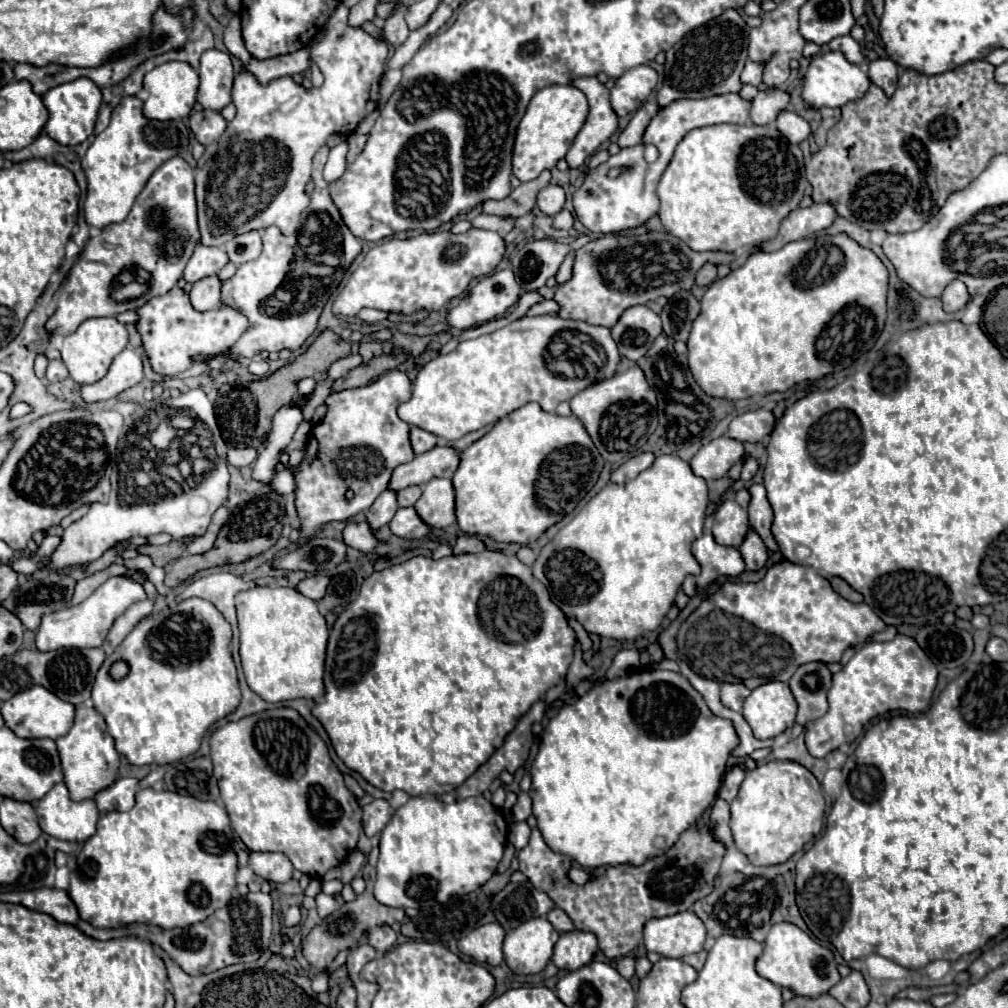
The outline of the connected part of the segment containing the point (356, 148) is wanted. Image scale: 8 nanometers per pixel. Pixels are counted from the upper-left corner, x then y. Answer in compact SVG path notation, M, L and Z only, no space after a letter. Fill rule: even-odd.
M351 134L349 138L347 138L347 142L349 142L349 154L347 154L347 162L353 162L355 158L357 158L357 154L363 150L363 146L365 146L365 142L367 142L367 136L361 136L361 134Z

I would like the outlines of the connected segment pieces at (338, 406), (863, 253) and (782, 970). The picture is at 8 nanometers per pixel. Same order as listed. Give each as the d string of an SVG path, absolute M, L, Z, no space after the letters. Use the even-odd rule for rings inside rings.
M391 370L385 376L381 376L377 382L371 382L367 386L331 392L323 402L327 406L323 420L311 428L309 440L307 440L307 452L305 452L301 464L293 468L289 464L289 454L287 452L281 454L281 464L287 470L291 470L295 476L295 508L299 514L299 522L301 522L299 532L303 538L317 536L327 522L335 522L335 520L347 522L353 516L357 516L359 512L365 512L373 504L373 500L383 490L387 490L393 470L399 464L411 462L411 458L415 454L413 454L413 448L409 442L409 424L397 416L399 402L407 402L407 398L411 398L411 382L409 382L407 374L399 372L399 370ZM343 450L351 450L357 454L363 452L365 456L341 456ZM347 490L353 490L353 494L355 494L351 500L345 498Z
M847 234L803 238L775 252L755 252L741 268L707 288L701 300L701 314L693 322L687 340L691 372L707 394L729 400L785 392L799 382L839 372L871 350L883 332L887 278L887 268L875 252L859 246Z
M779 922L769 930L765 940L765 950L757 958L757 972L763 978L771 980L773 984L789 988L791 992L799 996L809 996L809 998L817 998L819 994L829 992L829 988L841 980L833 952L817 944L801 928L789 922Z

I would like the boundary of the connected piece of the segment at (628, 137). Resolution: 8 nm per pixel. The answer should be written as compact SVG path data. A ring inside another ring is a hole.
M649 100L645 102L635 114L633 118L629 120L627 128L619 134L619 148L627 148L627 146L637 146L643 142L643 134L645 134L645 128L647 124L651 122L651 118L659 112L659 104L655 100Z

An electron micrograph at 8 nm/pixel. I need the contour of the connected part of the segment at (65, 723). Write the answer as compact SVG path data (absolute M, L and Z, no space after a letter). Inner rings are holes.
M33 686L29 690L23 690L23 692L15 694L13 698L5 700L1 714L3 714L7 728L11 728L21 738L51 738L51 740L57 740L59 736L65 736L69 732L69 728L73 726L75 706L57 698L55 694L51 694L43 686Z

